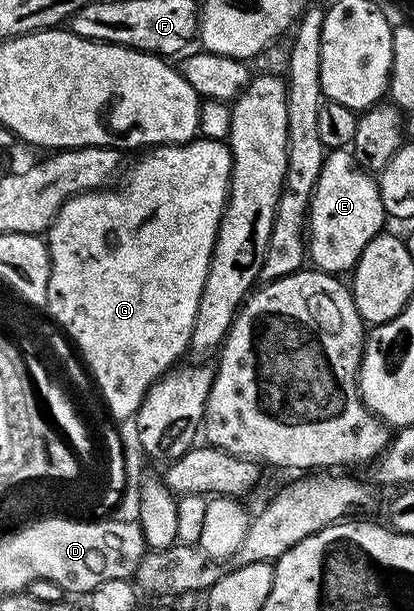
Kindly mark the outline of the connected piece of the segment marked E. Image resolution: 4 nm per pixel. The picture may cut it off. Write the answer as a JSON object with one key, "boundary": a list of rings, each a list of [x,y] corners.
{"boundary":[[[351,149],[328,150],[318,184],[308,202],[307,261],[327,274],[347,275],[362,256],[362,248],[385,229],[384,222],[386,215],[379,181],[356,163]]]}

